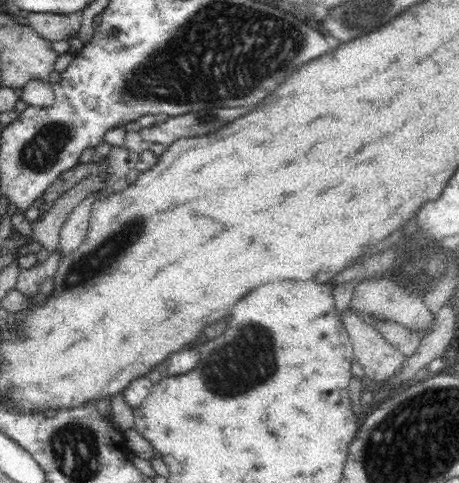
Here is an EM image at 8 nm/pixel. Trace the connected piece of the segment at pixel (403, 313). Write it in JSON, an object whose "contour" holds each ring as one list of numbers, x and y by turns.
{"contour":[[374,279,355,283,351,304,354,309,360,312,366,312,369,316,374,315,376,318,386,317,391,322,396,322,406,328,429,333,435,324,435,315,426,308,421,298,410,296,407,292,400,289,399,284,391,282,388,279]]}

